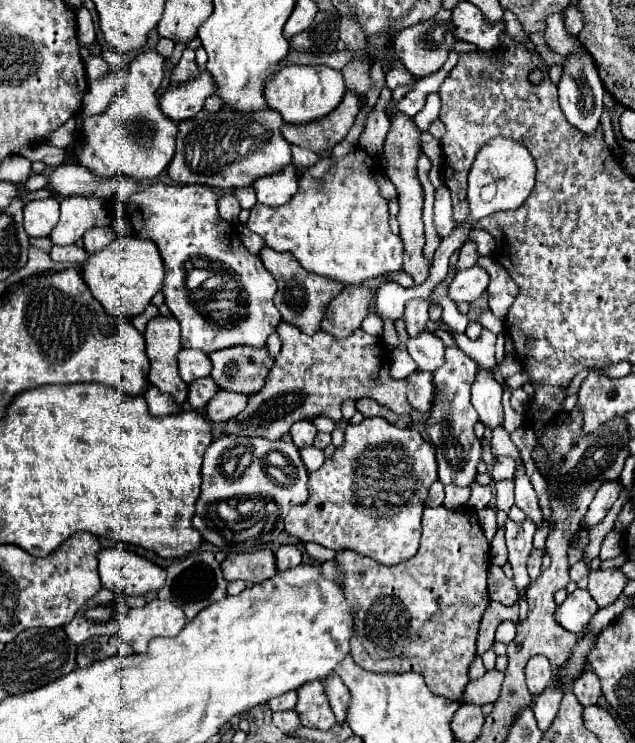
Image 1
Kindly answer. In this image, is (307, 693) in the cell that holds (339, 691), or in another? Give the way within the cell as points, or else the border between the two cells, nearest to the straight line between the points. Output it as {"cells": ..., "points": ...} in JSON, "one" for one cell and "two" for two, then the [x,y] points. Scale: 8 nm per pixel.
{"cells":"two","points":[[327,679],[326,694],[328,695],[328,702],[332,707],[332,712],[334,713],[337,723]]}

